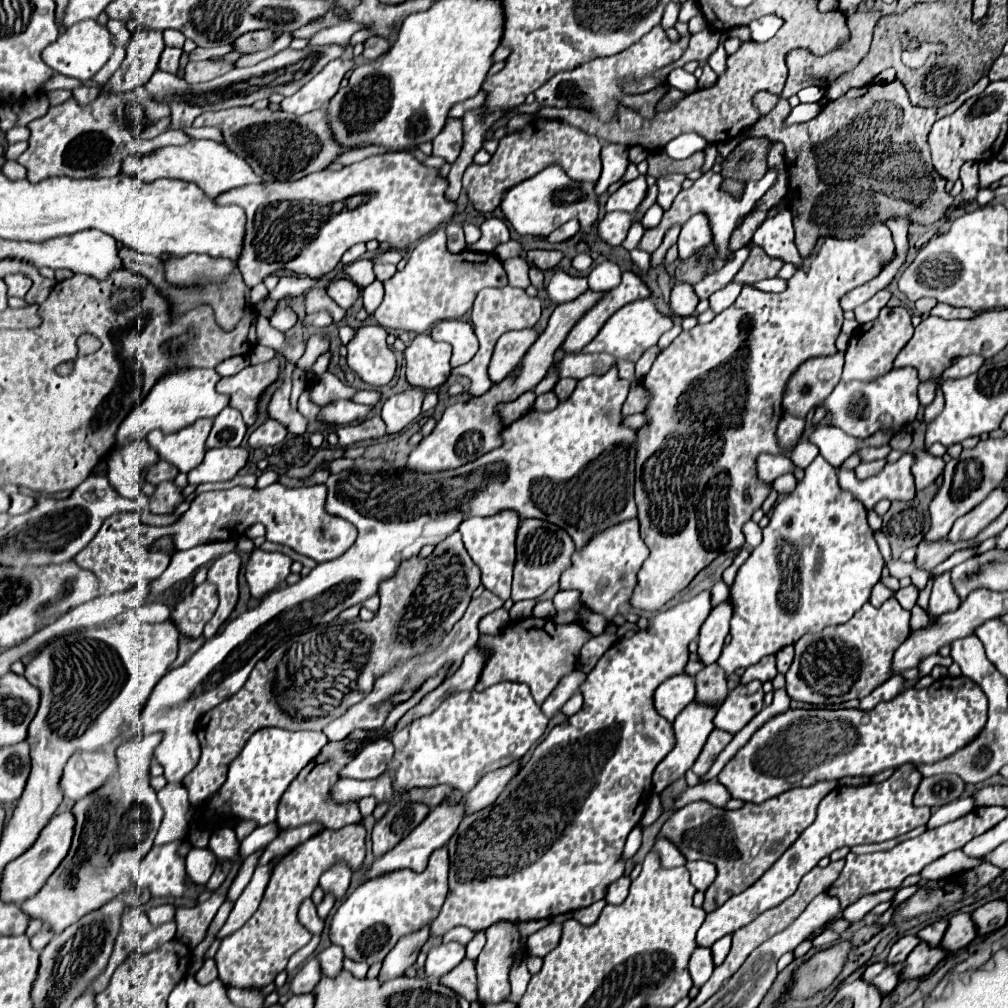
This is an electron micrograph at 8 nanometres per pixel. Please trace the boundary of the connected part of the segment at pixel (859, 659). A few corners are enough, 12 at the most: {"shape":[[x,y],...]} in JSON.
{"shape":[[894,596],[802,636],[794,700],[834,706],[892,676],[910,612]]}

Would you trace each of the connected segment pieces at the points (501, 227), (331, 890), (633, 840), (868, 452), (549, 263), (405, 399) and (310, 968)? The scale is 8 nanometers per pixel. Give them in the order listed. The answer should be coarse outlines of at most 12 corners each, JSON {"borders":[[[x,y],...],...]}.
{"borders":[[[486,218],[482,236],[470,250],[494,252],[510,240],[510,230],[500,218]],[[338,862],[320,876],[324,894],[340,902],[348,892],[352,870]],[[637,826],[628,835],[622,855],[624,861],[640,848],[643,828]],[[890,446],[860,448],[858,456],[862,462],[886,458]],[[528,250],[528,264],[548,270],[562,260],[560,250]],[[408,388],[382,406],[388,432],[400,432],[422,412],[426,390]],[[310,958],[292,980],[292,992],[312,992],[320,982],[320,962]]]}

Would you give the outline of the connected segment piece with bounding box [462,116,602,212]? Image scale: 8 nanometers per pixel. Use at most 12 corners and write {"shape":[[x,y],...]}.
{"shape":[[534,118],[470,164],[462,188],[480,212],[558,164],[596,182],[602,144],[562,120]]}

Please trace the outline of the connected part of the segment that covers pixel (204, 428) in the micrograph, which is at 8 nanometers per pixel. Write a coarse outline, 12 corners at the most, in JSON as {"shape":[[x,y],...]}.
{"shape":[[212,420],[174,434],[150,432],[148,444],[180,472],[190,472],[206,452]]}

